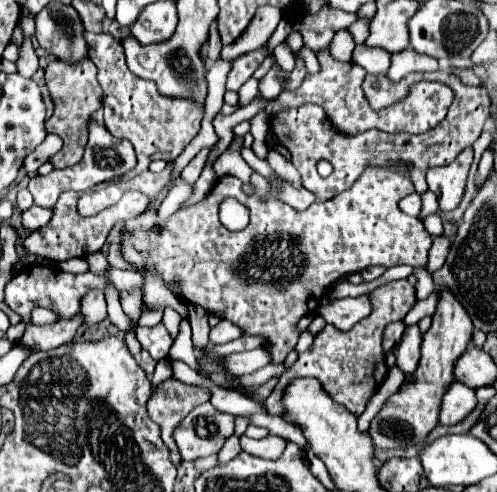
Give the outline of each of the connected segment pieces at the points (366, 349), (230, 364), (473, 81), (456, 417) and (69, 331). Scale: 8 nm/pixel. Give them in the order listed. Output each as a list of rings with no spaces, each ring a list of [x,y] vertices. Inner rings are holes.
[[[395,280],[381,288],[369,293],[372,303],[372,312],[361,322],[357,322],[351,330],[341,332],[335,326],[325,326],[313,340],[311,350],[307,354],[299,354],[297,362],[279,378],[277,388],[271,392],[271,396],[265,400],[265,408],[269,414],[281,416],[281,404],[279,396],[285,384],[289,384],[295,378],[317,378],[325,392],[339,404],[343,404],[349,412],[355,416],[361,416],[367,408],[367,402],[373,394],[379,392],[381,384],[387,378],[387,366],[383,356],[383,330],[391,322],[399,322],[405,318],[405,314],[411,310],[411,306],[417,302],[415,288],[407,280]]]
[[[264,347],[232,353],[224,358],[225,368],[229,376],[250,374],[270,363],[270,355]]]
[[[457,68],[457,70],[455,70],[455,74],[461,78],[461,82],[463,82],[463,84],[469,84],[469,86],[481,86],[481,78],[475,74],[475,70],[473,70],[473,68],[469,68],[469,70]]]
[[[453,382],[453,384],[449,384],[445,398],[441,402],[439,422],[445,426],[457,424],[475,408],[475,404],[477,404],[475,390],[461,382]]]
[[[81,312],[69,320],[61,320],[61,322],[49,324],[49,326],[27,326],[19,344],[23,344],[29,352],[53,350],[61,344],[69,344],[75,338],[79,326],[83,326]]]

